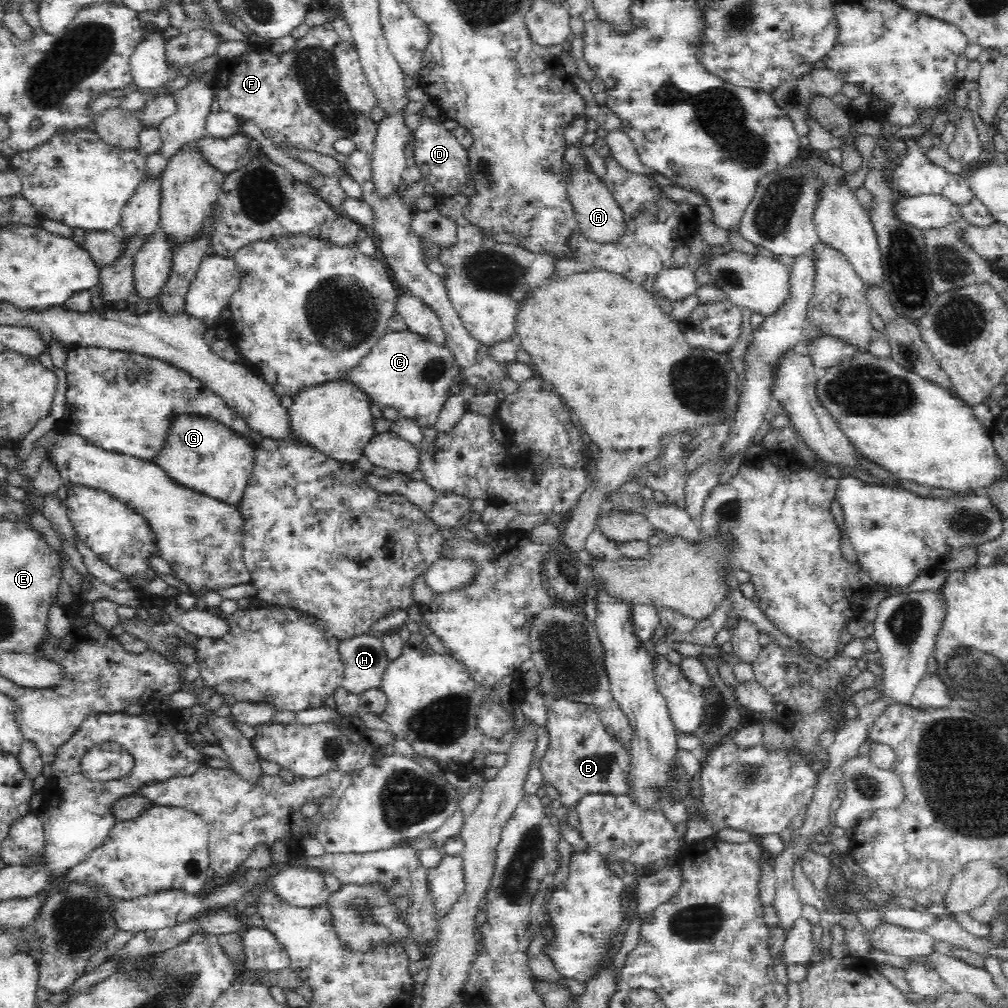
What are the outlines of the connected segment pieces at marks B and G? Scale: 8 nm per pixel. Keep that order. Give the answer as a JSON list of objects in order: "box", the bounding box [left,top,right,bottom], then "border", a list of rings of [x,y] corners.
[{"box":[541,698,630,809],"border":[[[564,698],[546,699],[546,705],[550,744],[541,760],[543,784],[550,784],[558,790],[560,800],[567,809],[575,809],[574,806],[588,794],[627,795],[626,776],[630,769],[630,757],[622,742],[606,732],[594,707]]]},{"box":[152,413,255,506],"border":[[[184,413],[168,425],[158,454],[152,461],[178,486],[236,506],[254,466],[255,447],[225,424],[210,417]]]}]

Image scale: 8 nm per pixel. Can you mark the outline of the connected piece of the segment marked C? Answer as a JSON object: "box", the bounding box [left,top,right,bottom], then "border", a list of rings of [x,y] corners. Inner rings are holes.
{"box":[338,329,461,427],"border":[[[406,329],[384,333],[357,365],[350,372],[344,373],[338,382],[358,388],[367,395],[370,402],[376,402],[382,407],[390,406],[400,417],[412,419],[421,427],[436,424],[440,410],[448,399],[450,380],[454,380],[461,371],[455,356],[446,346],[430,344]]]}

